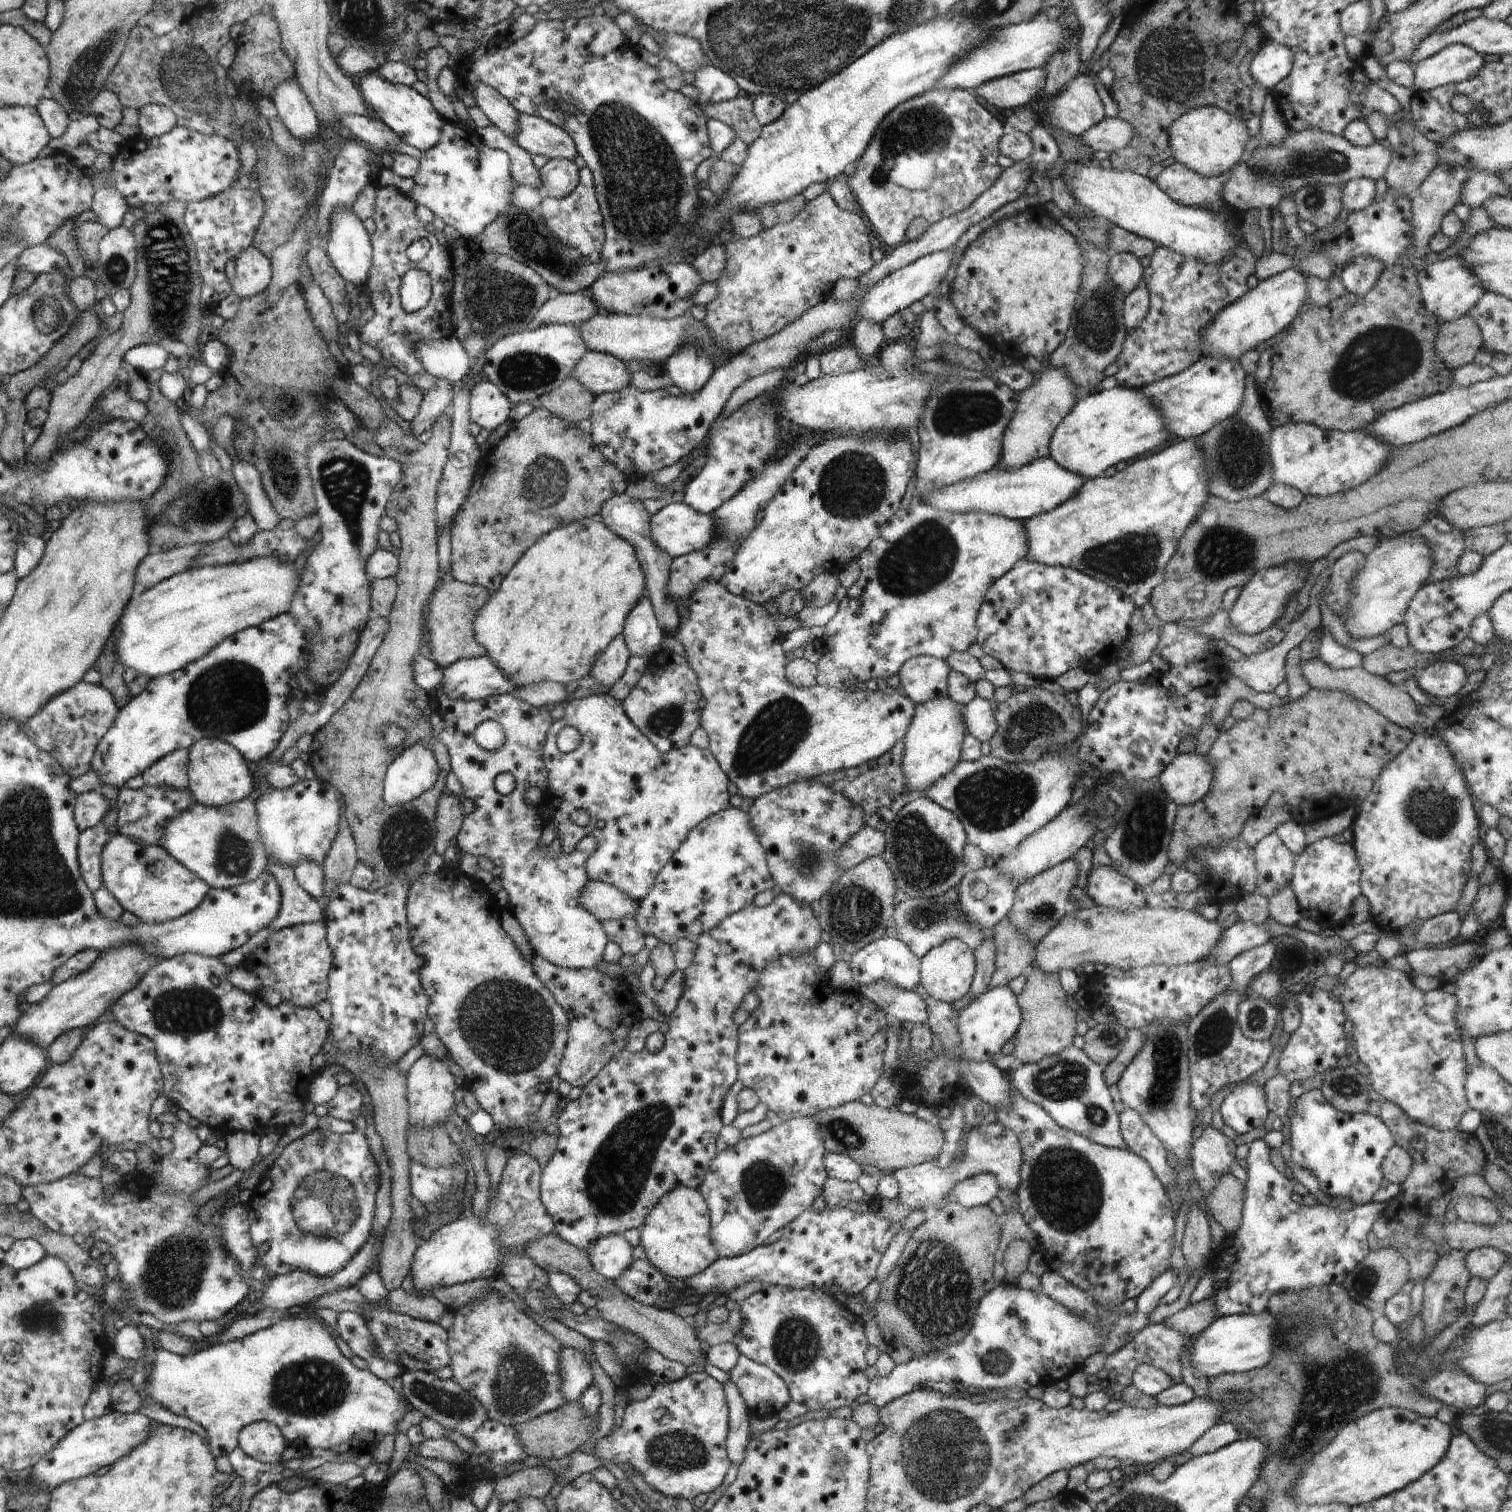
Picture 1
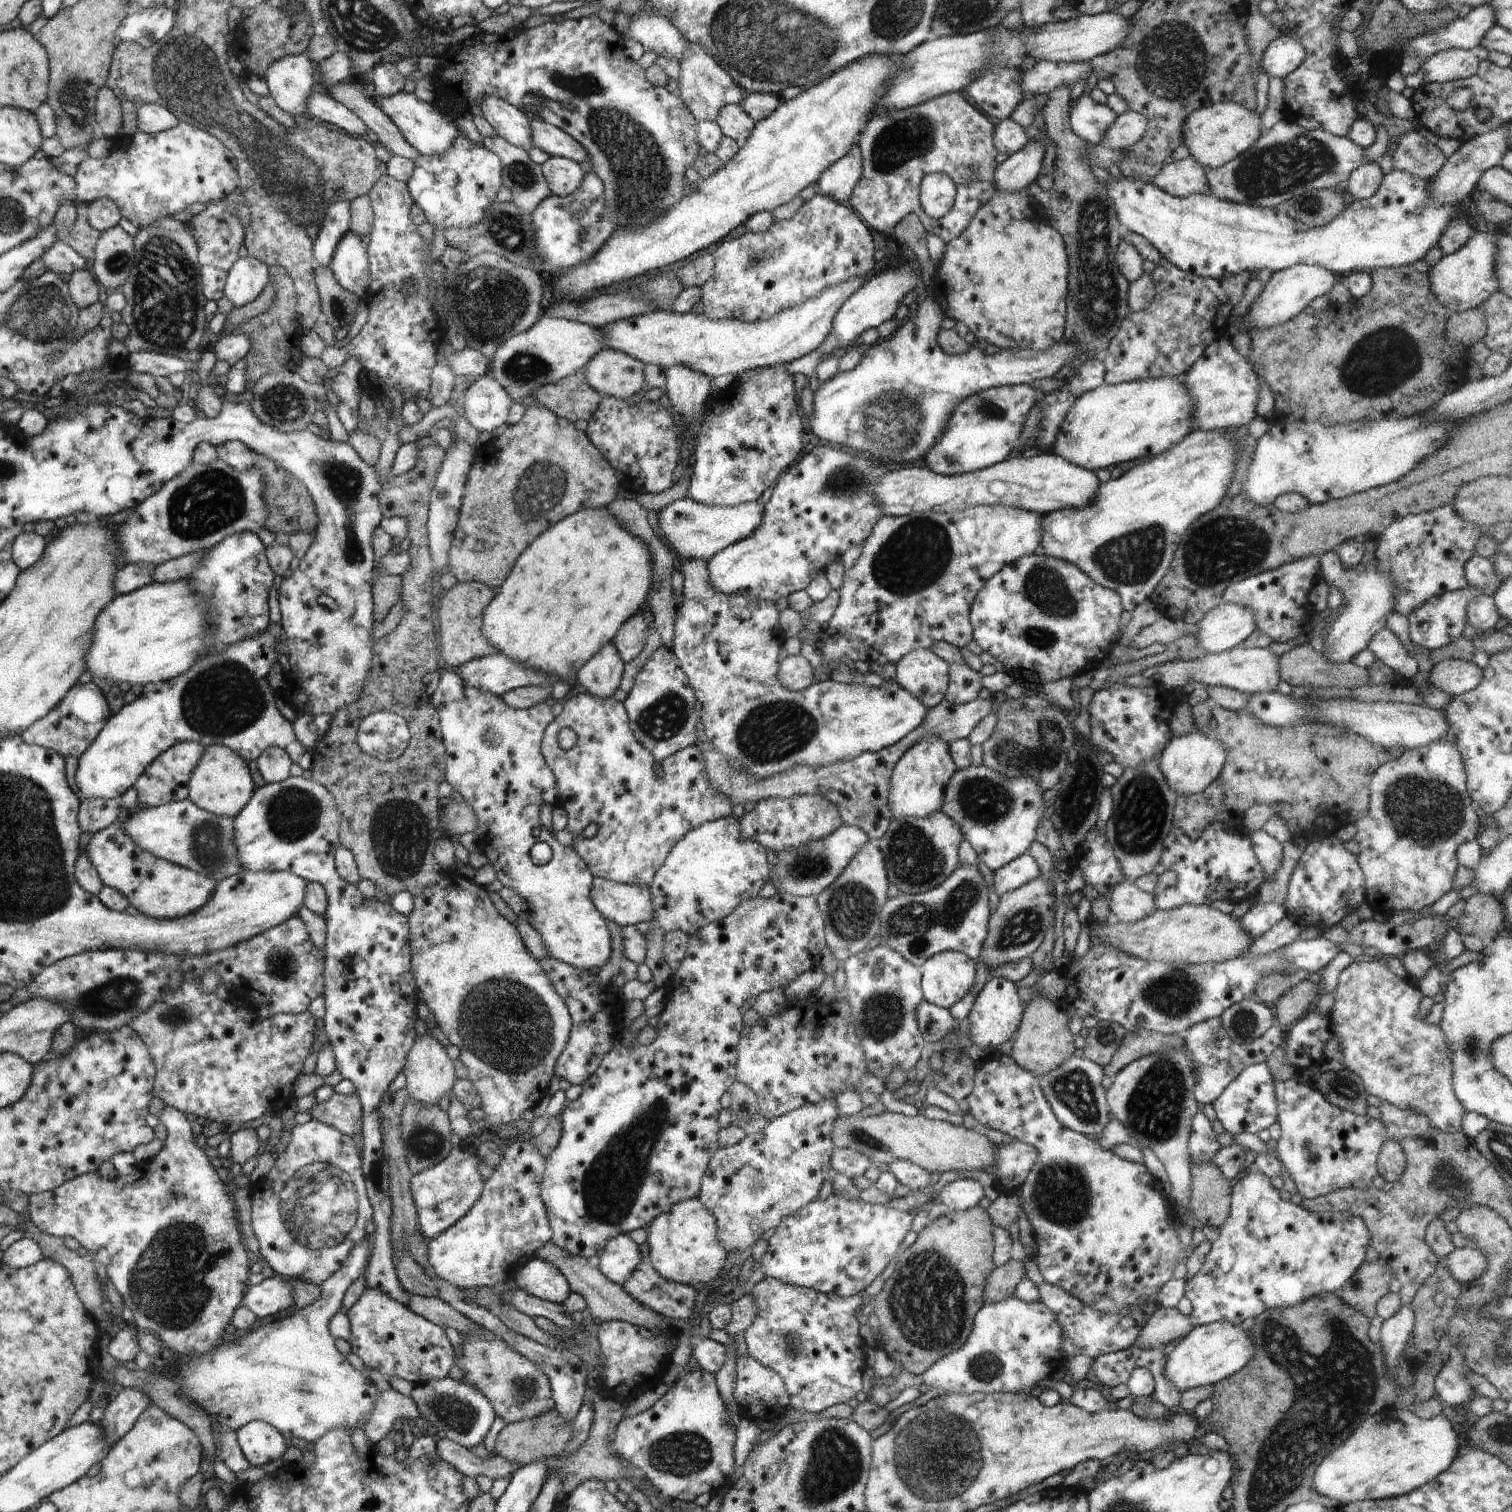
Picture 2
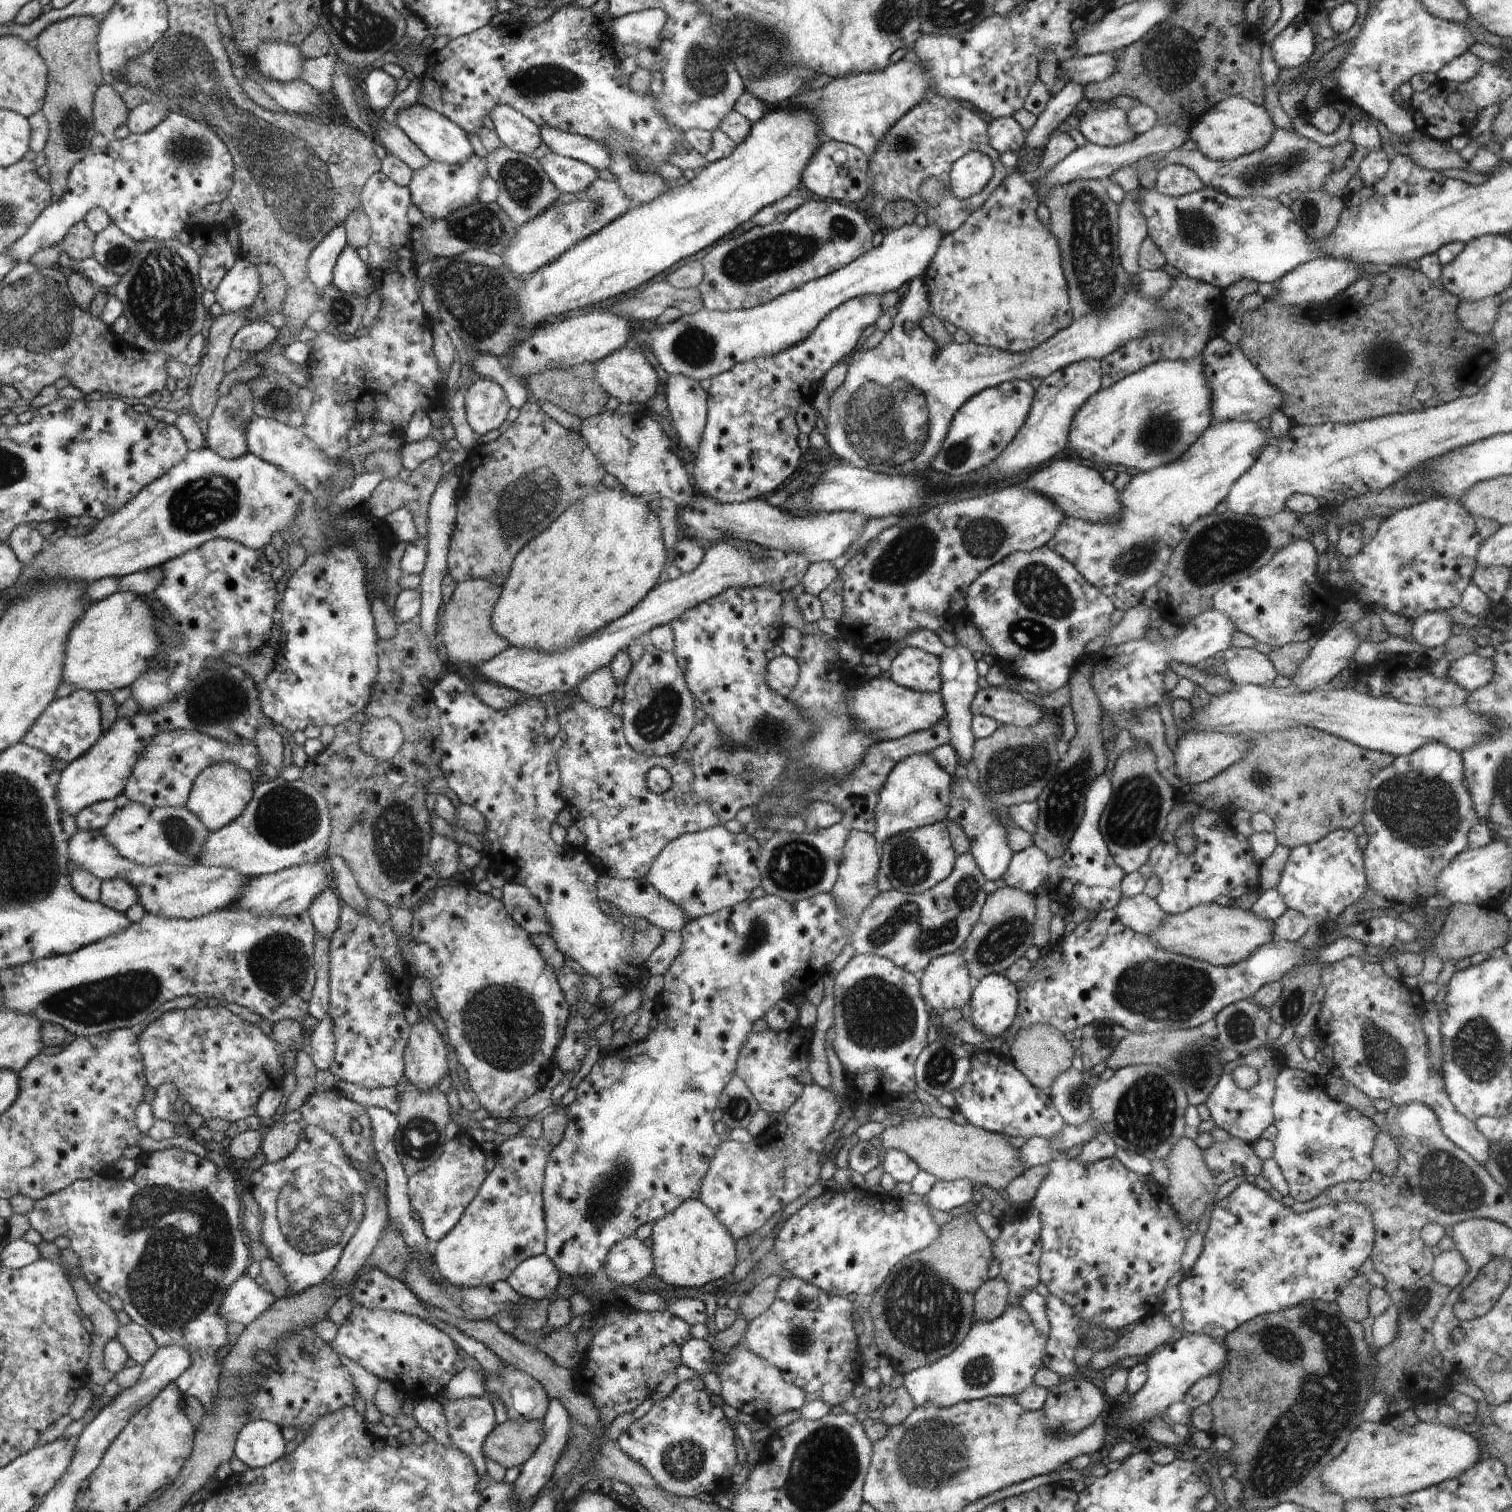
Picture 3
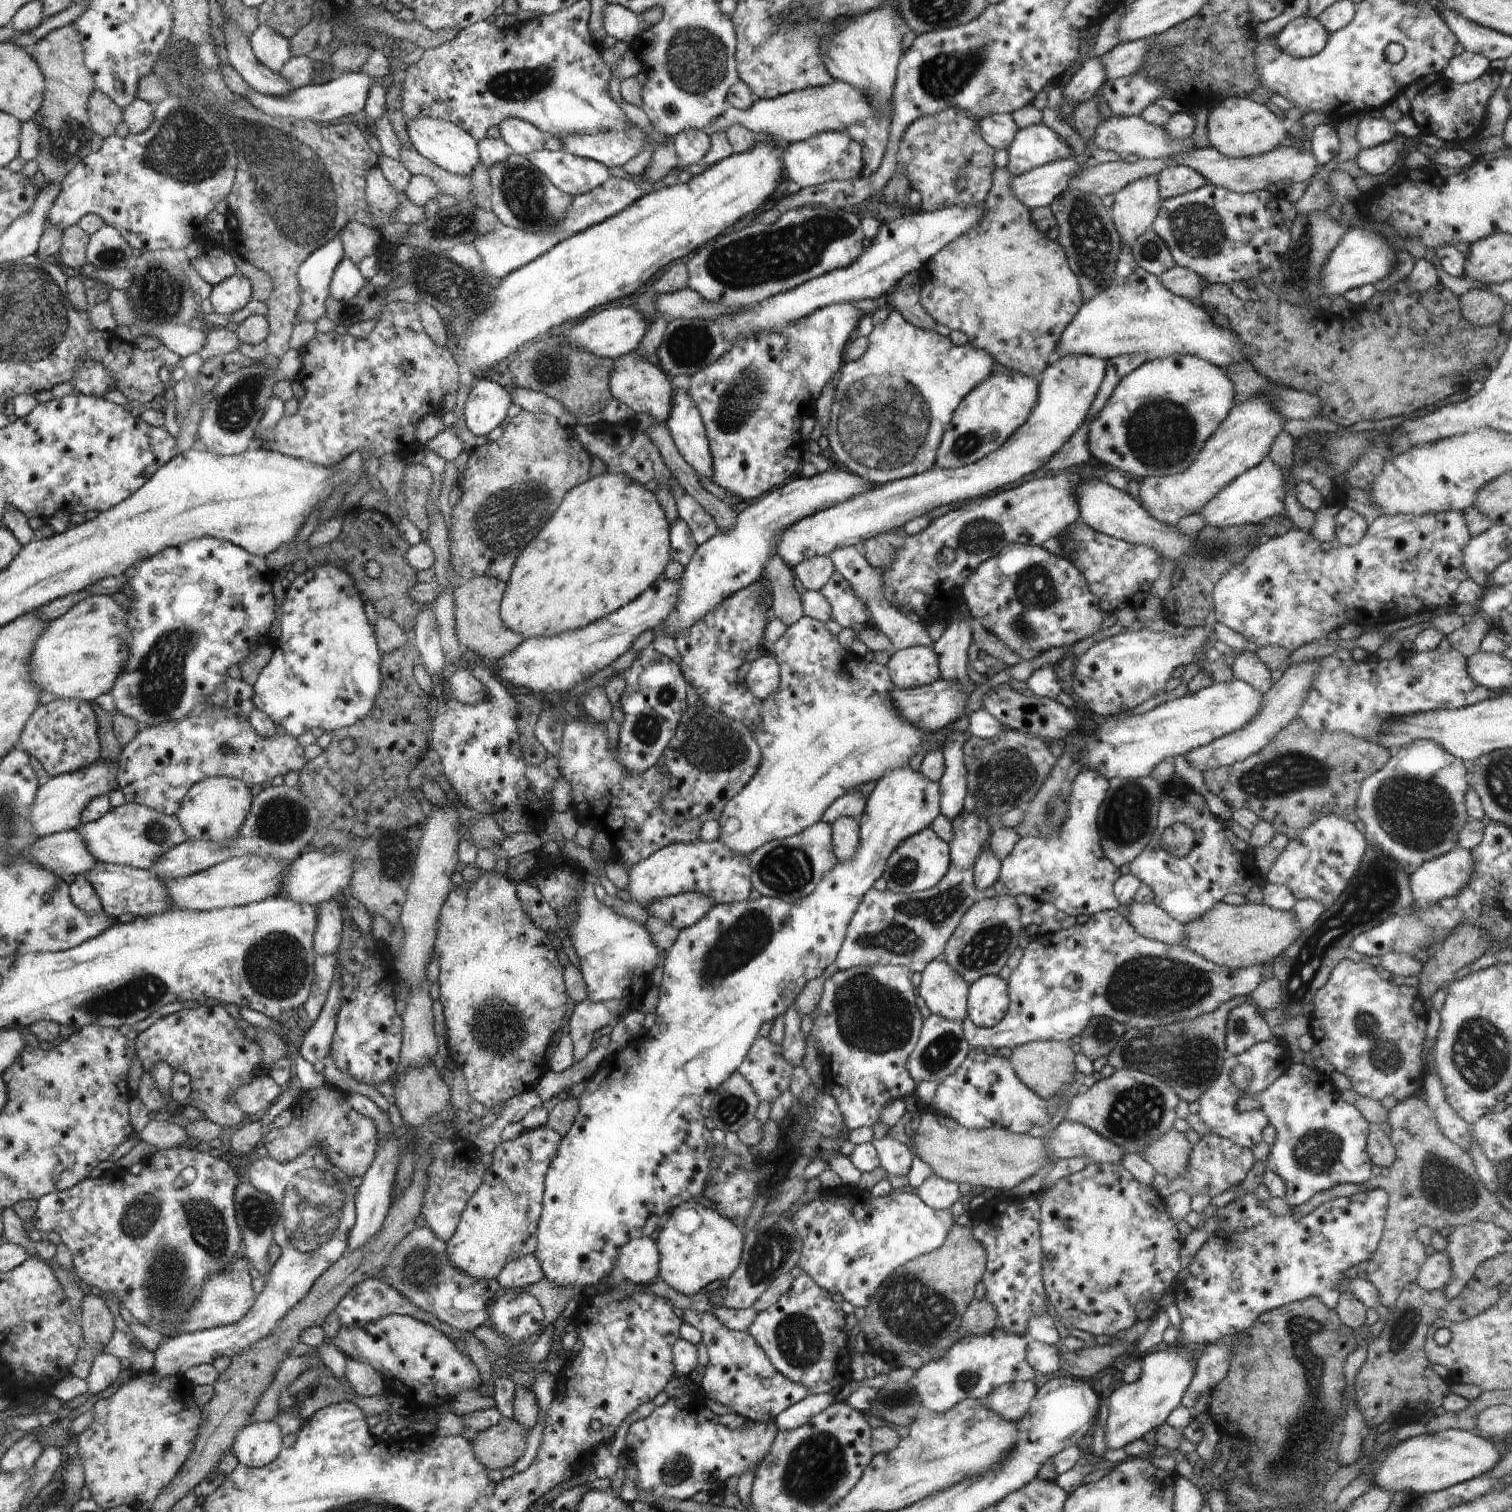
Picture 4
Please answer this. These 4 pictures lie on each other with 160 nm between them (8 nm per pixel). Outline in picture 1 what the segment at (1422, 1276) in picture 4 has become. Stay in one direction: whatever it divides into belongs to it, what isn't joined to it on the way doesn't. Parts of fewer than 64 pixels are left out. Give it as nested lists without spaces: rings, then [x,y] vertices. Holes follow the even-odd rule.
[[[1480,1247],[1468,1252],[1465,1265],[1472,1277],[1490,1280],[1504,1266],[1506,1257],[1498,1249]]]

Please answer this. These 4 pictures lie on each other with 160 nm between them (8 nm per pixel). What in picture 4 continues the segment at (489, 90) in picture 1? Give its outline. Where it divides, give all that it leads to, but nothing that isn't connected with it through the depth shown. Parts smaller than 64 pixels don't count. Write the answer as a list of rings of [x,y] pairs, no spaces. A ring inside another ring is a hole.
[[[514,117],[504,119],[499,124],[499,131],[501,139],[514,153],[522,156],[544,149],[548,137],[528,121]]]

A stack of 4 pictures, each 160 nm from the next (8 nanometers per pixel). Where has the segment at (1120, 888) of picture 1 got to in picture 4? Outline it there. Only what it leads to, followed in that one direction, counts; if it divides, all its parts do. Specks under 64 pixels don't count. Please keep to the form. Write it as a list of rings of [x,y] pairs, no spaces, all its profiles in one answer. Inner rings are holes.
[[[1154,901],[1132,902],[1129,906],[1126,920],[1140,936],[1156,939],[1164,944],[1183,946],[1184,925],[1168,916]]]

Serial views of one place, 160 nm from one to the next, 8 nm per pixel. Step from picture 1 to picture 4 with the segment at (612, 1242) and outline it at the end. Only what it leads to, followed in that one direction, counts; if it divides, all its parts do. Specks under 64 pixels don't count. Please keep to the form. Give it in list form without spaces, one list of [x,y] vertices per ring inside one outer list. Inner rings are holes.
[[[639,1236],[632,1239],[618,1258],[618,1266],[614,1268],[614,1277],[641,1286],[651,1283],[658,1276],[659,1250],[651,1238]]]

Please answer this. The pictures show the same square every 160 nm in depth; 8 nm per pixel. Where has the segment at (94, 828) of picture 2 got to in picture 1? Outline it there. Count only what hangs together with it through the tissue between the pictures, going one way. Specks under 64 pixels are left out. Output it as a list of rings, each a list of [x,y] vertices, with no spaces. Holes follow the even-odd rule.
[[[99,790],[80,793],[75,802],[75,823],[85,831],[102,821],[108,808],[110,803]]]

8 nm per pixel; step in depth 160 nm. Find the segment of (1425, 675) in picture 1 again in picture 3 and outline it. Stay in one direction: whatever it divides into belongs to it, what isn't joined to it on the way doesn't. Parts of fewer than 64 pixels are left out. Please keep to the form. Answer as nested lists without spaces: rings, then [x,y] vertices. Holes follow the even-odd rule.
[[[1470,653],[1452,661],[1448,674],[1459,687],[1471,693],[1492,680],[1493,660]]]

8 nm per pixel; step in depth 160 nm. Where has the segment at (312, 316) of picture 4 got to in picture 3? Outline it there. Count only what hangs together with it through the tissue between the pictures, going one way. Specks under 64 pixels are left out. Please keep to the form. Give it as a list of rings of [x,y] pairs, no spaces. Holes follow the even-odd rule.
[[[343,224],[334,227],[330,234],[311,252],[308,267],[309,278],[315,284],[318,292],[334,283],[335,264],[347,247],[347,232]]]

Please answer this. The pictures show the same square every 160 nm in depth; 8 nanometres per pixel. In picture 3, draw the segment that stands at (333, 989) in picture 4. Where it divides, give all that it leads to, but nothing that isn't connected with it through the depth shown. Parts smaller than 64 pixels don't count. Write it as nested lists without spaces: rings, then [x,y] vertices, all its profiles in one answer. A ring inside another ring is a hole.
[[[324,1017],[315,1030],[310,1034],[310,1056],[317,1070],[326,1070],[333,1063],[335,1042],[332,1028],[332,1019]]]

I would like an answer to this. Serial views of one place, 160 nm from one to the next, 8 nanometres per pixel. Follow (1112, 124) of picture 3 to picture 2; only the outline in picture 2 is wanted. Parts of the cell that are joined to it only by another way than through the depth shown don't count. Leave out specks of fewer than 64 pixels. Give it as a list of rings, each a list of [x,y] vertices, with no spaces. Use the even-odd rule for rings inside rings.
[[[1088,92],[1082,94],[1070,109],[1071,130],[1084,142],[1100,145],[1102,136],[1112,128],[1117,115],[1107,105],[1096,103]]]

